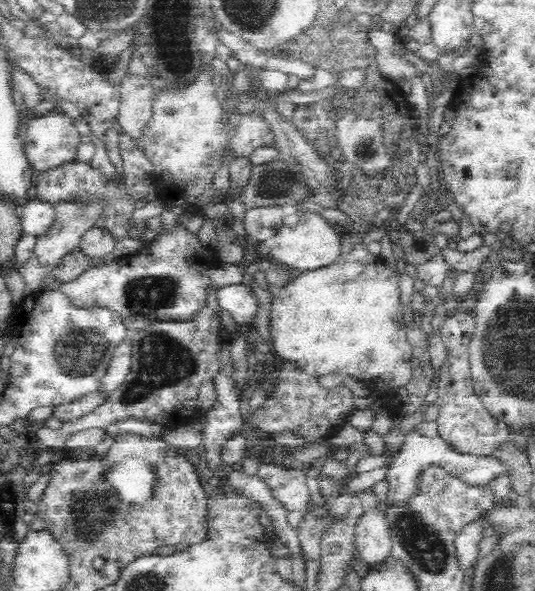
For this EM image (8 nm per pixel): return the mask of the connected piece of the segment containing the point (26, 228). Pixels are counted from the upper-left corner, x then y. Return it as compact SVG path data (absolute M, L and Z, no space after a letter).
M32 198L20 212L22 232L31 237L42 237L53 226L55 216L52 206Z

